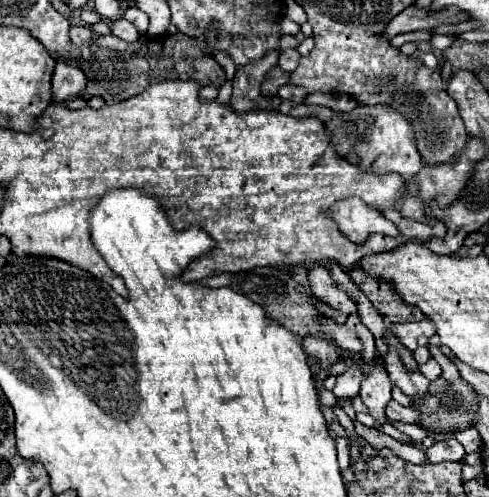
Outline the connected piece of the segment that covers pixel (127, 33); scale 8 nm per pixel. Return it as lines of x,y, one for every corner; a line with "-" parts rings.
119,20
117,26
115,26
115,36
121,38
121,40
125,40
125,42
135,42
135,38
139,36
139,32
137,32
137,28
131,22

